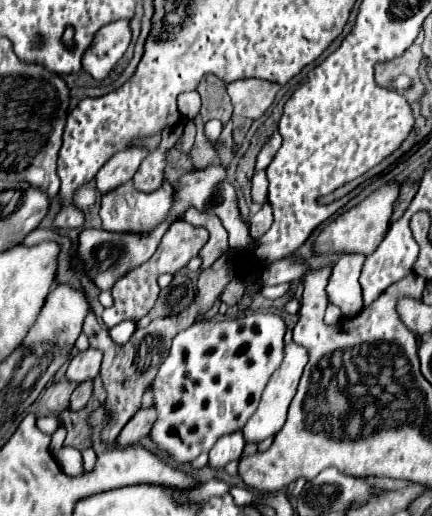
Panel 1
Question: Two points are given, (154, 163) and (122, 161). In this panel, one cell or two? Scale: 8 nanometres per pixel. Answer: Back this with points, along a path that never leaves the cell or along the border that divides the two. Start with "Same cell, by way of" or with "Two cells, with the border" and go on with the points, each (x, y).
Two cells, with the border (132, 181), (135, 172), (139, 169), (141, 162), (143, 162), (143, 160), (148, 156), (149, 151)

